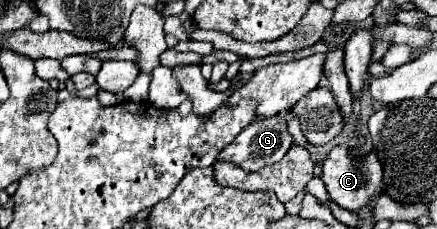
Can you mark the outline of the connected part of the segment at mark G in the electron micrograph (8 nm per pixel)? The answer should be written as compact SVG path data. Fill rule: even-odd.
M280 115L256 119L248 125L222 153L220 161L230 161L246 171L258 171L266 165L278 163L294 139L286 129L286 121Z

